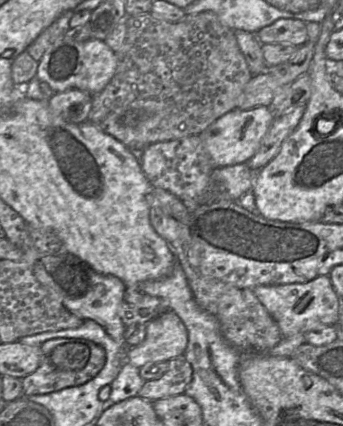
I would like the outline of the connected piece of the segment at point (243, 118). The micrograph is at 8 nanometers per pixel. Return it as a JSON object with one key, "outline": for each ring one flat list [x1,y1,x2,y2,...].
{"outline":[[257,106,248,110,235,108,210,124,199,135,214,167,246,163,259,149,270,125,275,119,267,106]]}

